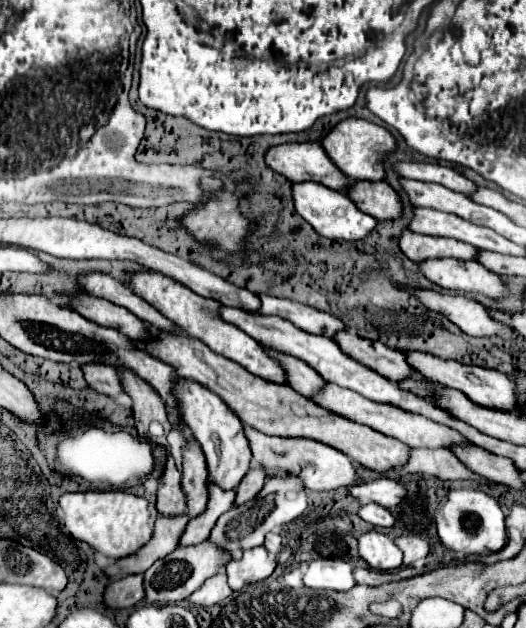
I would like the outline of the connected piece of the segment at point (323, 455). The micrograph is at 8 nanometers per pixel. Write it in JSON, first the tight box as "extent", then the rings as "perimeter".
{"extent":[244,425,364,491],"perimeter":[[[244,425],[244,433],[246,433],[246,439],[250,441],[254,461],[262,463],[264,467],[288,471],[288,473],[302,477],[304,485],[312,491],[332,491],[332,489],[338,489],[338,487],[350,487],[350,485],[358,485],[358,483],[364,481],[358,475],[358,471],[354,469],[348,455],[344,455],[342,451],[336,451],[336,449],[332,449],[332,447],[320,443],[320,441],[292,439],[292,437],[290,439],[270,437],[270,435],[264,435],[260,431],[254,431],[248,425]]]}

